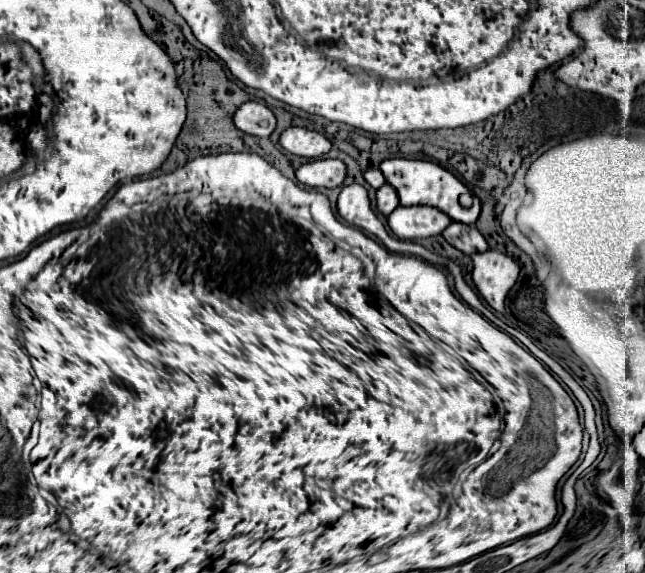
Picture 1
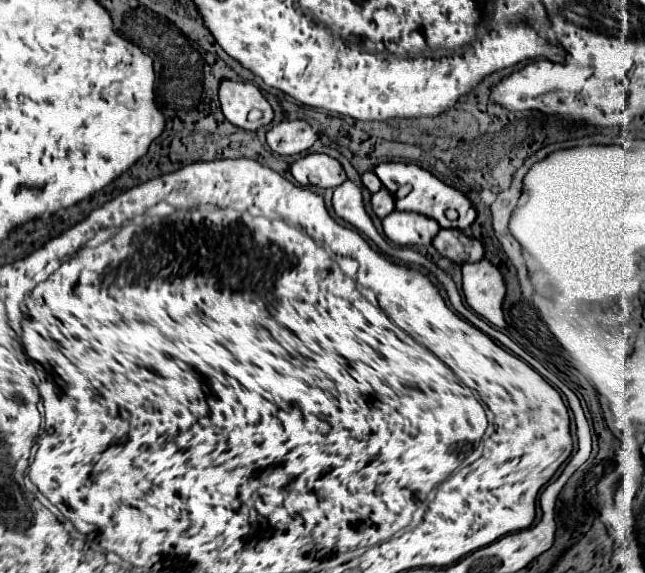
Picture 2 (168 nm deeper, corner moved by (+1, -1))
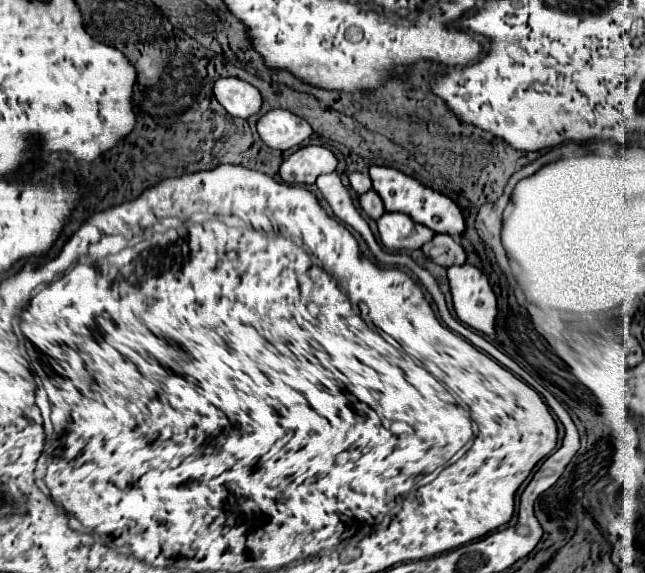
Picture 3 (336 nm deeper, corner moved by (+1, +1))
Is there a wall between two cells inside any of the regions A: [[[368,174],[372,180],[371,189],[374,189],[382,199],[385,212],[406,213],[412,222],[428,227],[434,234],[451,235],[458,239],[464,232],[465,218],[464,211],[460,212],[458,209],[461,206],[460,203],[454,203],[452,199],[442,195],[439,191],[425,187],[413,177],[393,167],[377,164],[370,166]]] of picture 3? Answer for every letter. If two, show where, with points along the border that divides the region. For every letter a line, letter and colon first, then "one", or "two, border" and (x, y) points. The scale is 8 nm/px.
A: one

